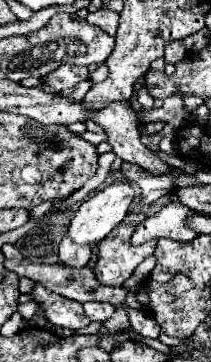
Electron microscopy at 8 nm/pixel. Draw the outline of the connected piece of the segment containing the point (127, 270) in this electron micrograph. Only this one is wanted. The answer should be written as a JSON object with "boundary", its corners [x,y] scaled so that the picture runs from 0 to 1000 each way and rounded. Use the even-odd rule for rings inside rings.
{"boundary":[[[569,613],[474,674],[464,674],[464,729],[445,757],[464,779],[502,790],[578,790],[597,768],[635,751],[635,740],[720,707],[739,685],[739,663],[711,663],[664,680],[626,680],[626,641],[645,619]]]}

